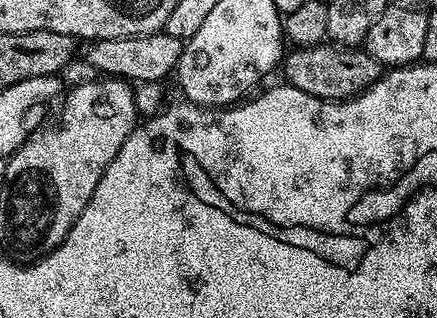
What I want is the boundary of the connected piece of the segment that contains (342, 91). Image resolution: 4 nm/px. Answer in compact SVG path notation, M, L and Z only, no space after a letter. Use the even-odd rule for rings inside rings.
M326 42L317 44L313 48L298 48L294 47L284 57L283 69L285 68L284 83L290 88L298 88L307 94L311 94L320 100L351 100L358 96L360 92L365 92L370 88L377 79L383 74L383 65L375 58L371 58L371 54L365 52L364 47L342 48L340 44Z

